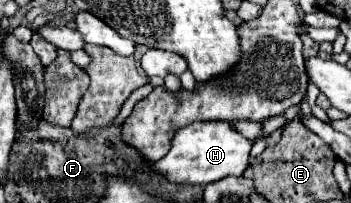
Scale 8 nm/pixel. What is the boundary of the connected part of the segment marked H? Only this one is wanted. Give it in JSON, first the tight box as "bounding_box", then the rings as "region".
{"bounding_box":[152,121,252,185],"region":[[[196,121],[176,133],[168,155],[156,161],[152,169],[160,171],[172,183],[206,185],[228,175],[242,175],[250,165],[250,149],[252,139],[238,133],[228,121]]]}

